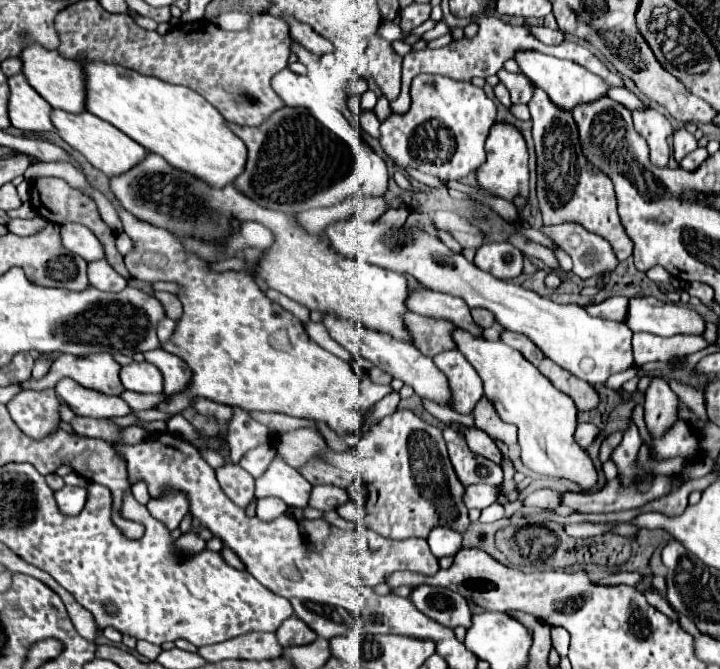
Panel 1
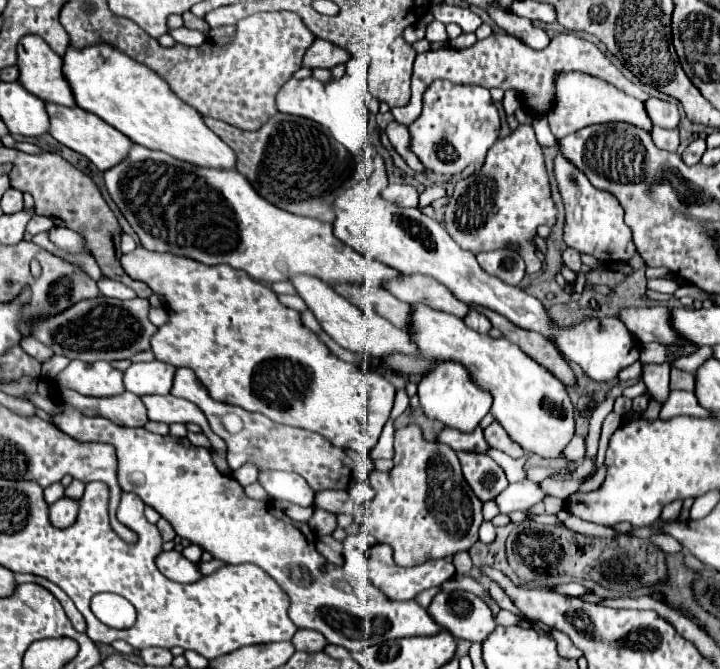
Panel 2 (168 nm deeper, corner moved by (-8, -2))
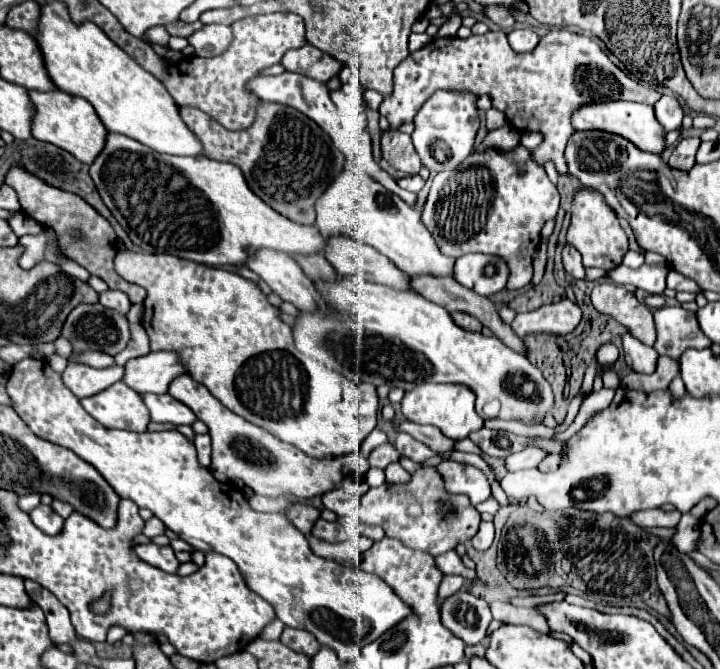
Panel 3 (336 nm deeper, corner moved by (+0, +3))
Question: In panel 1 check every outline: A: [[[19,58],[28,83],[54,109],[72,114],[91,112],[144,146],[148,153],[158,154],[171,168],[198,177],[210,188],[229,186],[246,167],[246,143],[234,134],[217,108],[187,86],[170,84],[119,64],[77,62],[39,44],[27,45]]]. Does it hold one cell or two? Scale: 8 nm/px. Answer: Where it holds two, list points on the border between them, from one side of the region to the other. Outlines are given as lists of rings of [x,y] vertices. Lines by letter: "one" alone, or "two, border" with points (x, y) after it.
A: two, border (83, 63), (86, 90), (85, 109), (87, 111)

